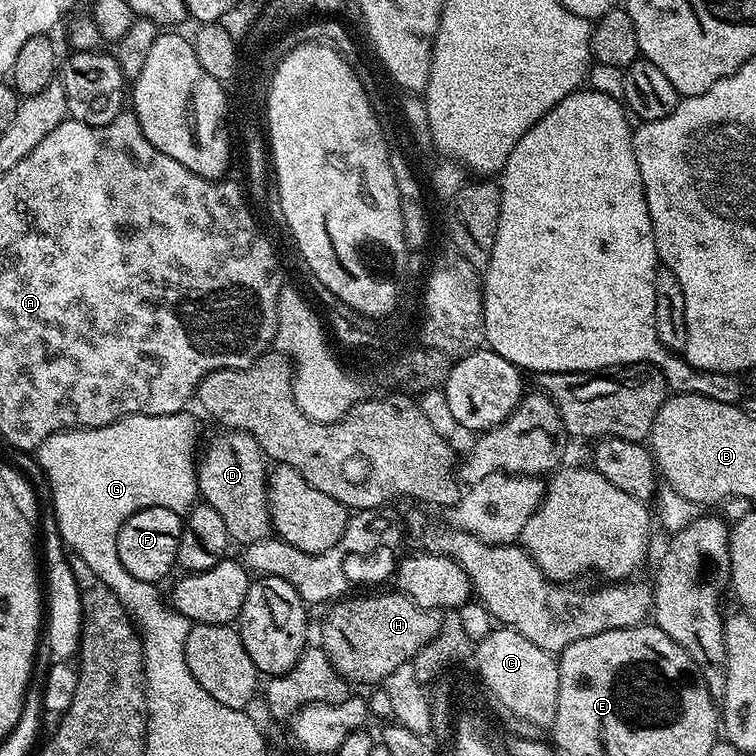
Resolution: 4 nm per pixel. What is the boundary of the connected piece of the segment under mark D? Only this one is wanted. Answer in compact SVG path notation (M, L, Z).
M220 430L217 436L209 438L205 448L203 445L196 465L196 486L203 503L222 514L229 537L240 546L267 540L273 531L266 495L269 469L264 464L265 454L253 436L239 430Z

